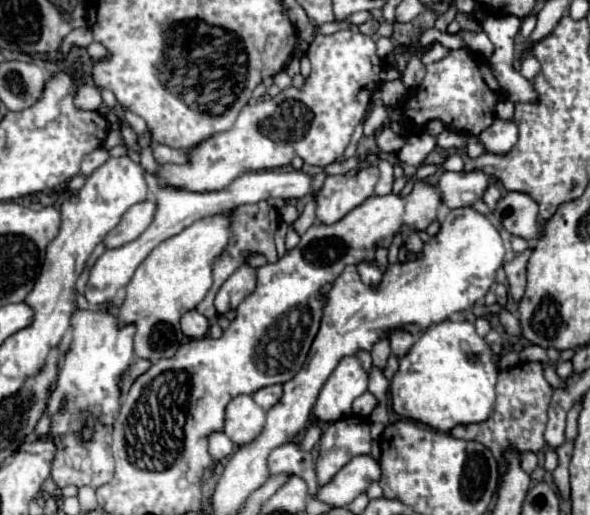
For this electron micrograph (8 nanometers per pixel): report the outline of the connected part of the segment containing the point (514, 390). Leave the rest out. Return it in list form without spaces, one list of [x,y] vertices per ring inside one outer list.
[[[533,361],[533,363],[517,363],[511,369],[499,371],[495,391],[497,391],[497,403],[495,403],[493,415],[483,423],[457,425],[451,431],[451,435],[457,439],[473,439],[489,447],[499,463],[499,475],[503,475],[509,469],[509,463],[505,459],[507,451],[539,453],[545,447],[543,431],[547,425],[547,409],[549,409],[553,389],[543,377],[543,365]]]

